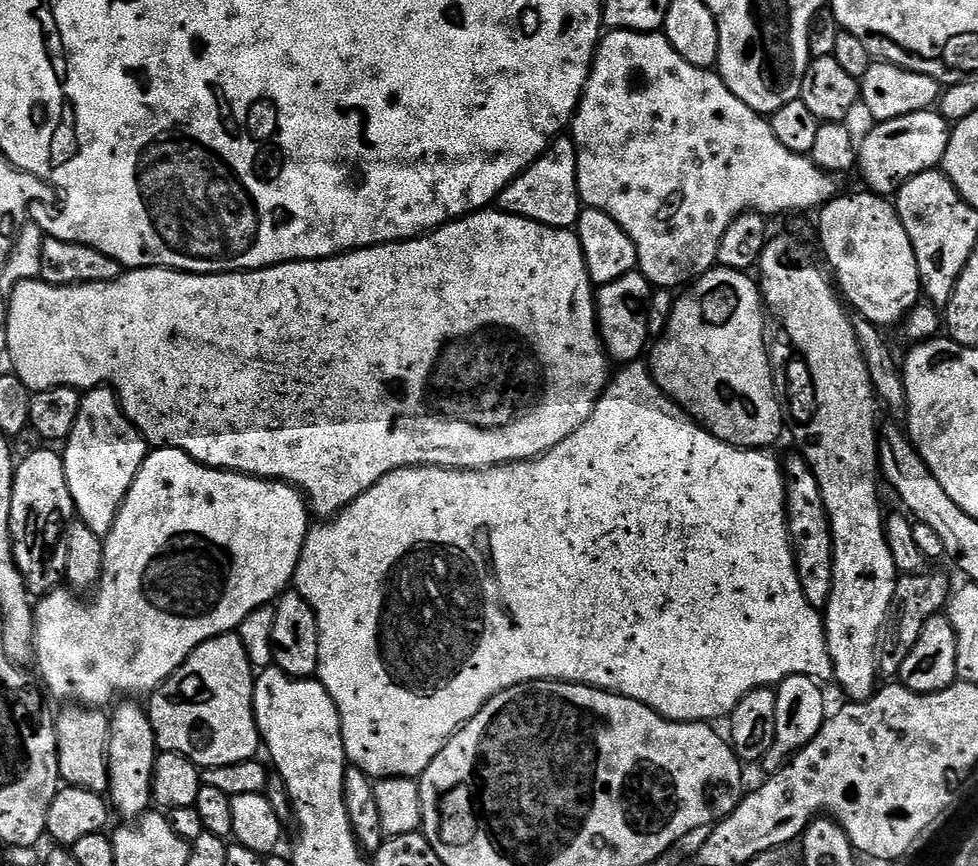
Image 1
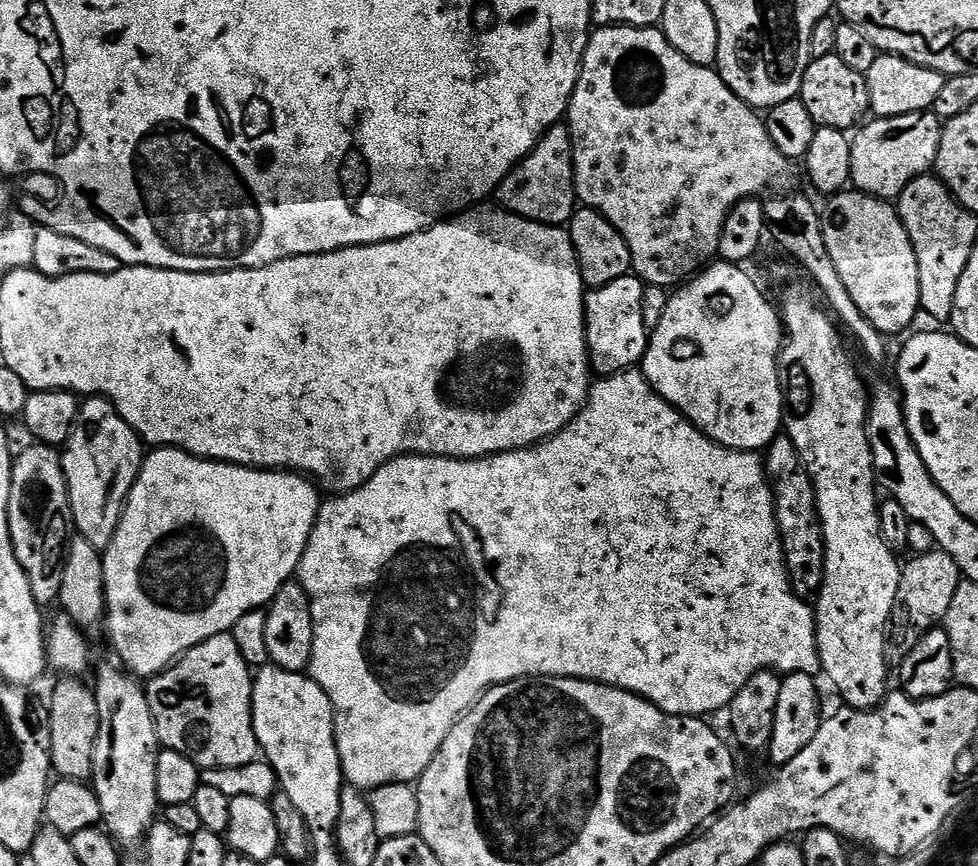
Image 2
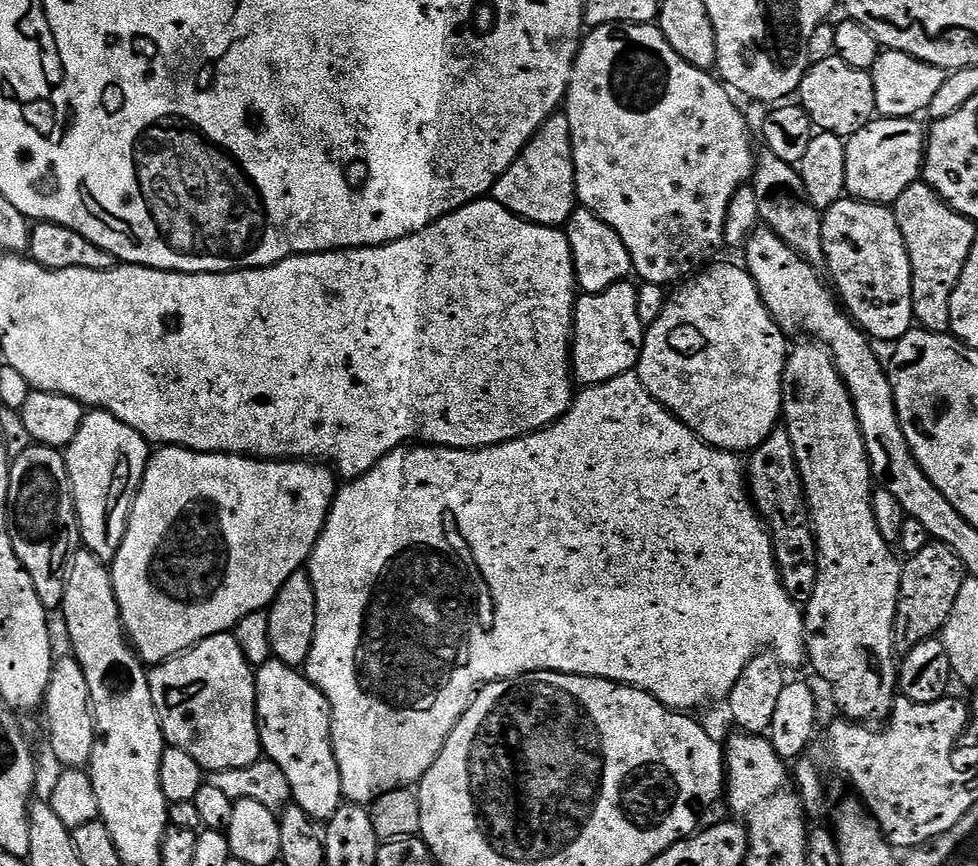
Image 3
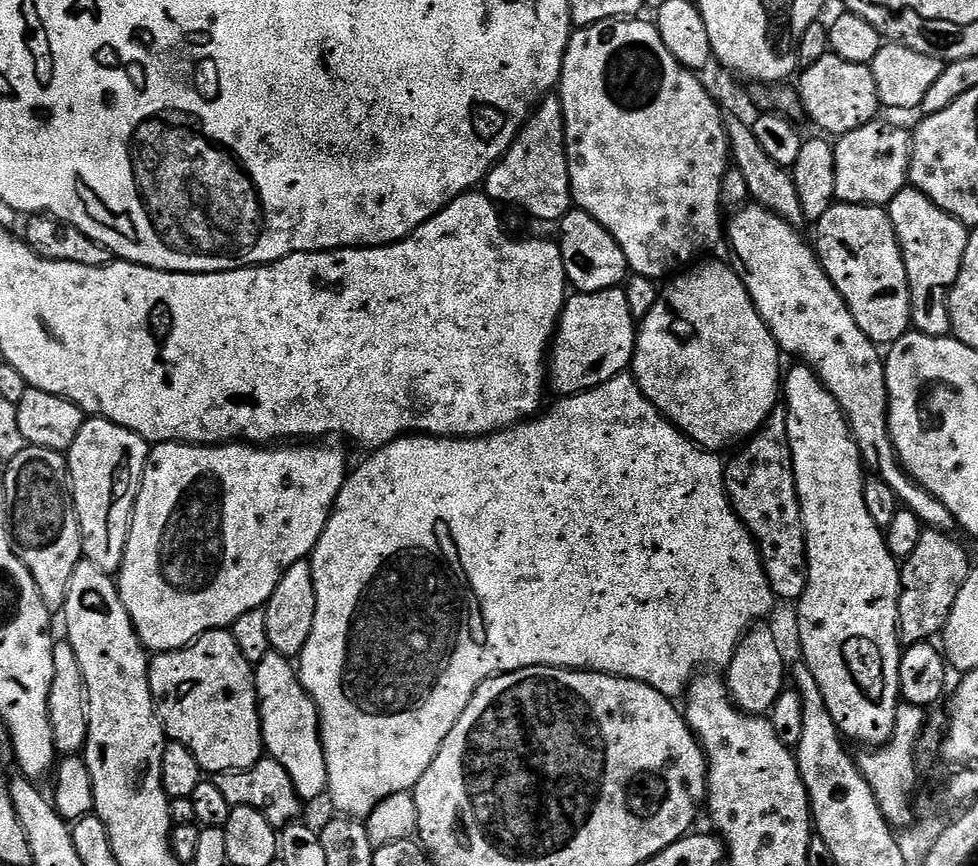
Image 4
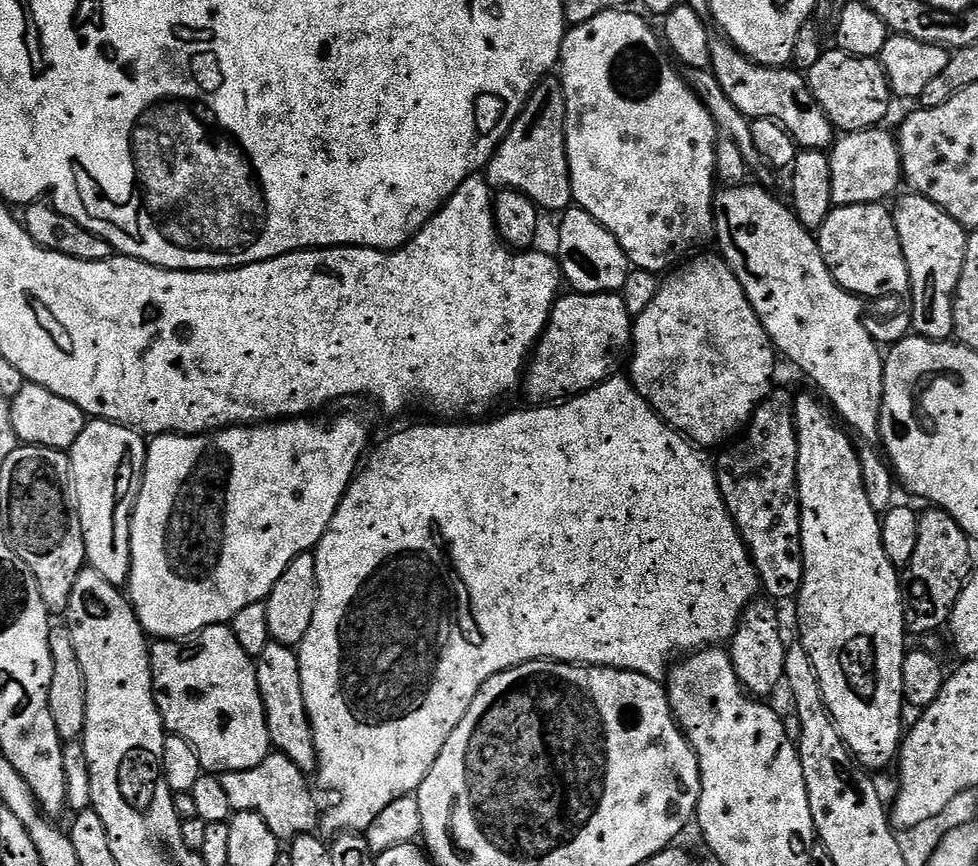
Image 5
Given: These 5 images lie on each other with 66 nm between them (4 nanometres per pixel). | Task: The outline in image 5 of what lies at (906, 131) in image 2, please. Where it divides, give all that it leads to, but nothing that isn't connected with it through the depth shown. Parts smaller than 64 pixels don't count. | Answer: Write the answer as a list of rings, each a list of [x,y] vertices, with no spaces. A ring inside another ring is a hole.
[[[877,126],[874,128],[865,128],[863,132],[850,132],[841,135],[839,139],[833,143],[830,149],[830,155],[828,161],[830,162],[830,194],[832,195],[832,203],[836,206],[854,206],[855,204],[879,204],[881,202],[887,201],[887,196],[895,190],[896,187],[901,187],[902,184],[902,173],[900,170],[900,152],[898,140],[895,135],[892,136],[888,132],[883,132],[885,129],[883,127]]]

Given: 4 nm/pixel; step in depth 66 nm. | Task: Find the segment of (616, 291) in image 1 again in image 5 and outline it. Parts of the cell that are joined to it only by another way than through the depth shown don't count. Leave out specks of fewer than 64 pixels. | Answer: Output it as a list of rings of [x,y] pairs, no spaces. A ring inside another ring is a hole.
[[[576,292],[567,296],[561,295],[552,306],[552,316],[548,320],[548,326],[544,329],[544,335],[540,337],[539,344],[534,349],[534,355],[527,365],[526,371],[522,376],[522,392],[529,396],[532,402],[567,402],[573,396],[580,396],[583,392],[589,392],[591,388],[597,388],[604,380],[617,371],[620,364],[620,355],[629,351],[632,343],[632,329],[634,327],[634,318],[628,312],[628,307],[624,301],[623,295],[614,292]]]

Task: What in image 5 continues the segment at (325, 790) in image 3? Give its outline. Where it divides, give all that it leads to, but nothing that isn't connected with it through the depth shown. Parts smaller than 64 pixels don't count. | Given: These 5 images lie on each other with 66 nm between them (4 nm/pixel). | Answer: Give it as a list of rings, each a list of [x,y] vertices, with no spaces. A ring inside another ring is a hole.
[[[270,642],[256,660],[256,673],[275,751],[290,758],[290,762],[294,762],[294,766],[298,766],[306,774],[315,773],[318,768],[316,747],[312,726],[308,722],[308,711],[304,705],[299,655],[289,645]]]

